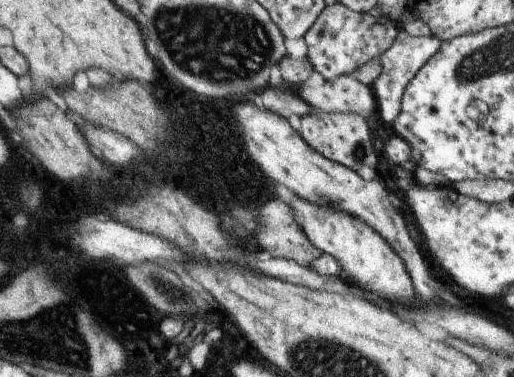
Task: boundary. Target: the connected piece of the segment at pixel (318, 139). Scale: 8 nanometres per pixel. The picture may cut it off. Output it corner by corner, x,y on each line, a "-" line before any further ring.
309,113
299,117
300,127
297,132
301,139
313,151
327,159
357,171
359,165
367,165
376,169
379,155
375,154
374,148
369,139
369,129
366,118
357,113

